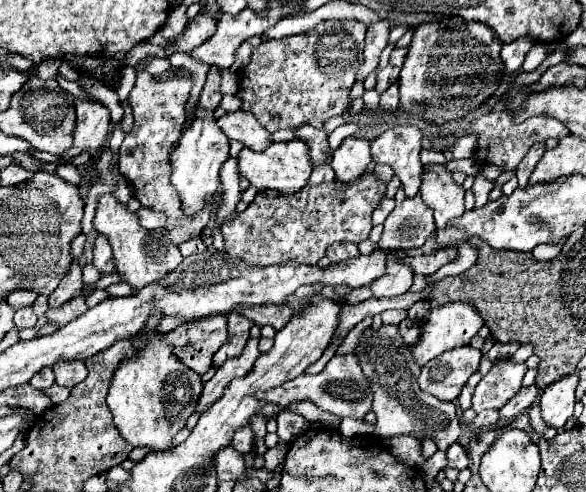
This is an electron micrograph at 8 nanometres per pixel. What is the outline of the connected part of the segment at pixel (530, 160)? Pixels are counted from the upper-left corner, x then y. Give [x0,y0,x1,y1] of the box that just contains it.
[517,143,545,187]

